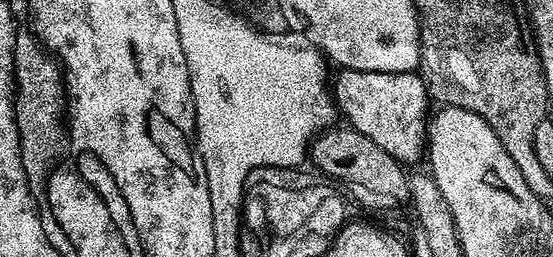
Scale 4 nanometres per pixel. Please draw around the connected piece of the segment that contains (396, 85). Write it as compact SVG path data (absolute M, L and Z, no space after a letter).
M342 68L339 73L332 80L332 95L344 120L346 116L345 123L372 138L380 150L392 154L403 166L416 163L421 156L423 159L428 148L428 113L432 108L425 79L417 71L358 72L355 68Z

